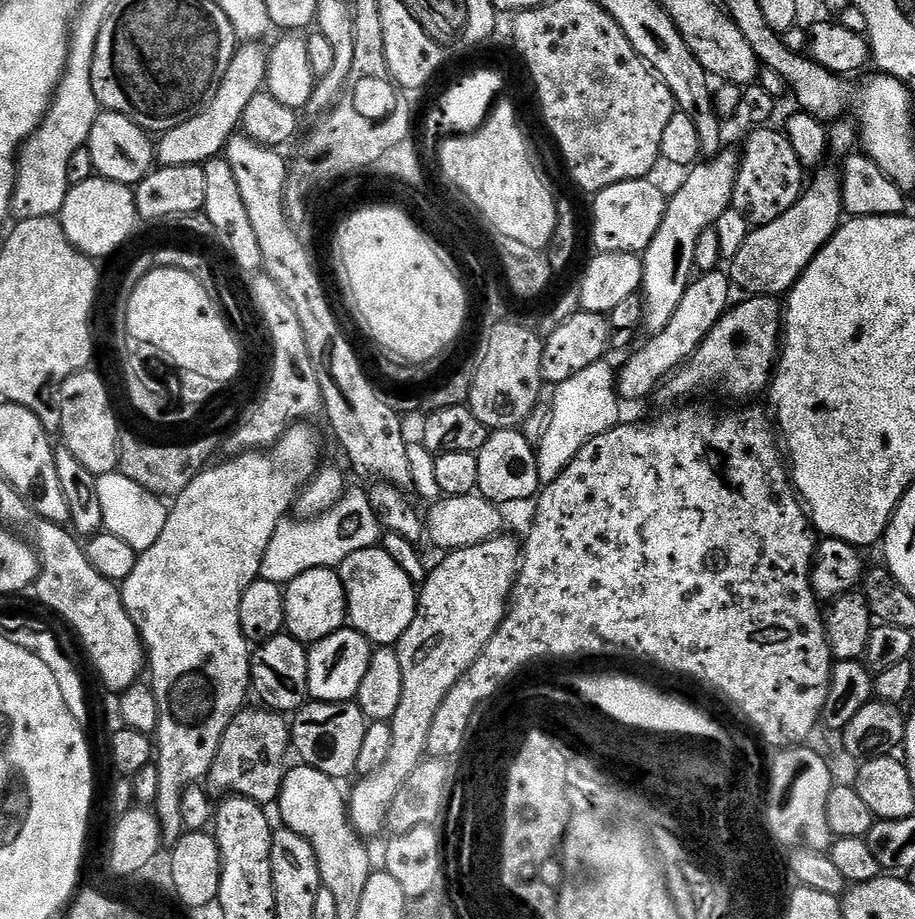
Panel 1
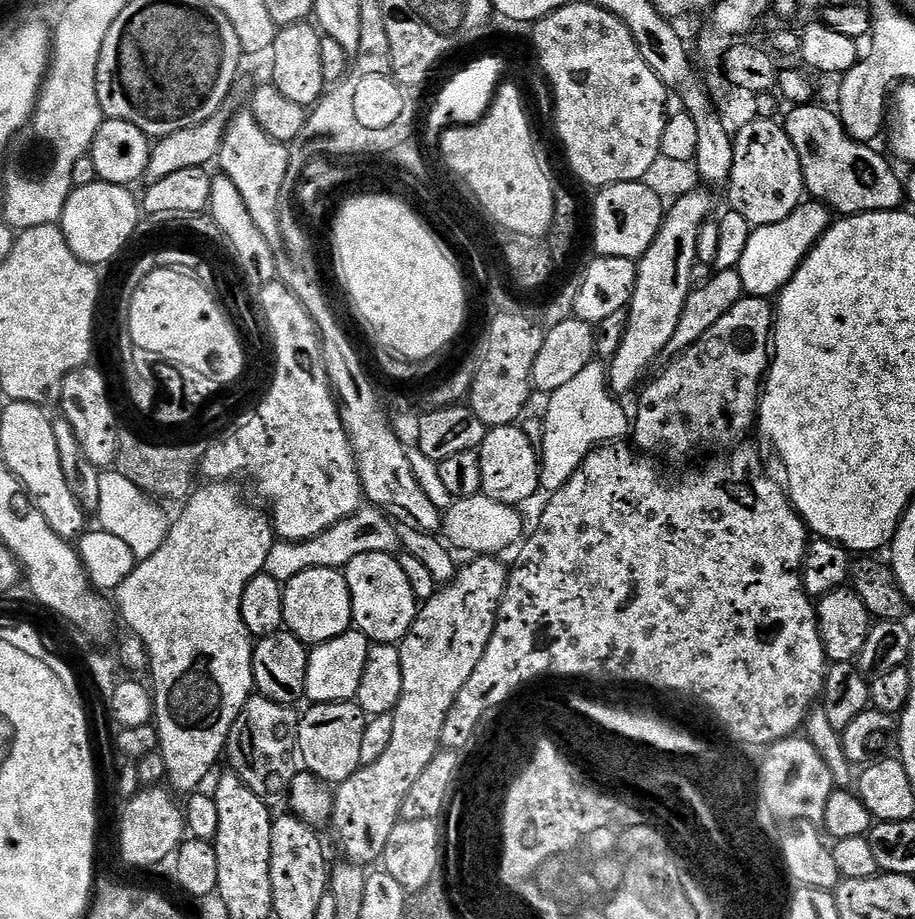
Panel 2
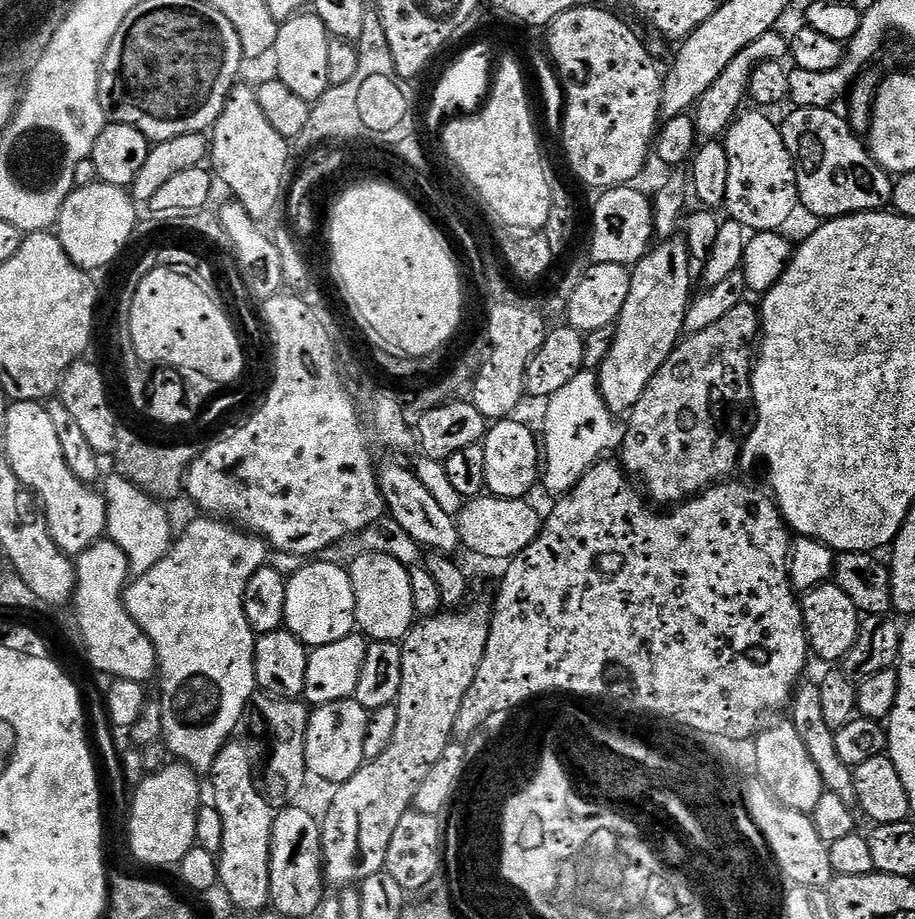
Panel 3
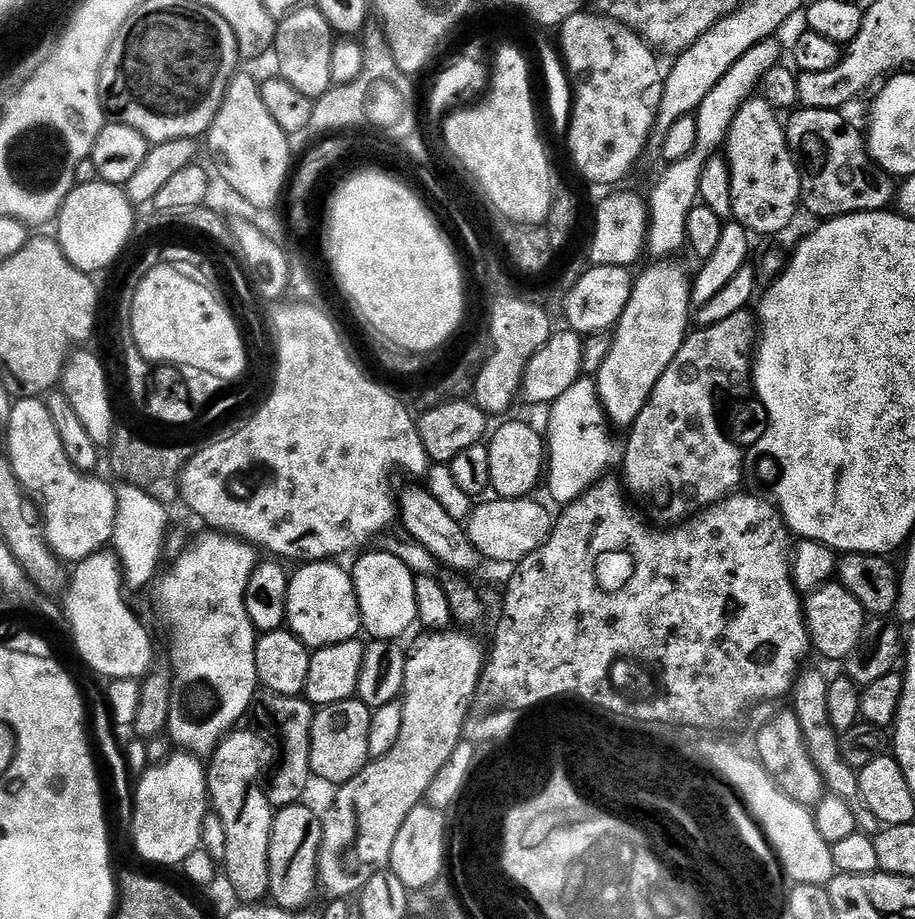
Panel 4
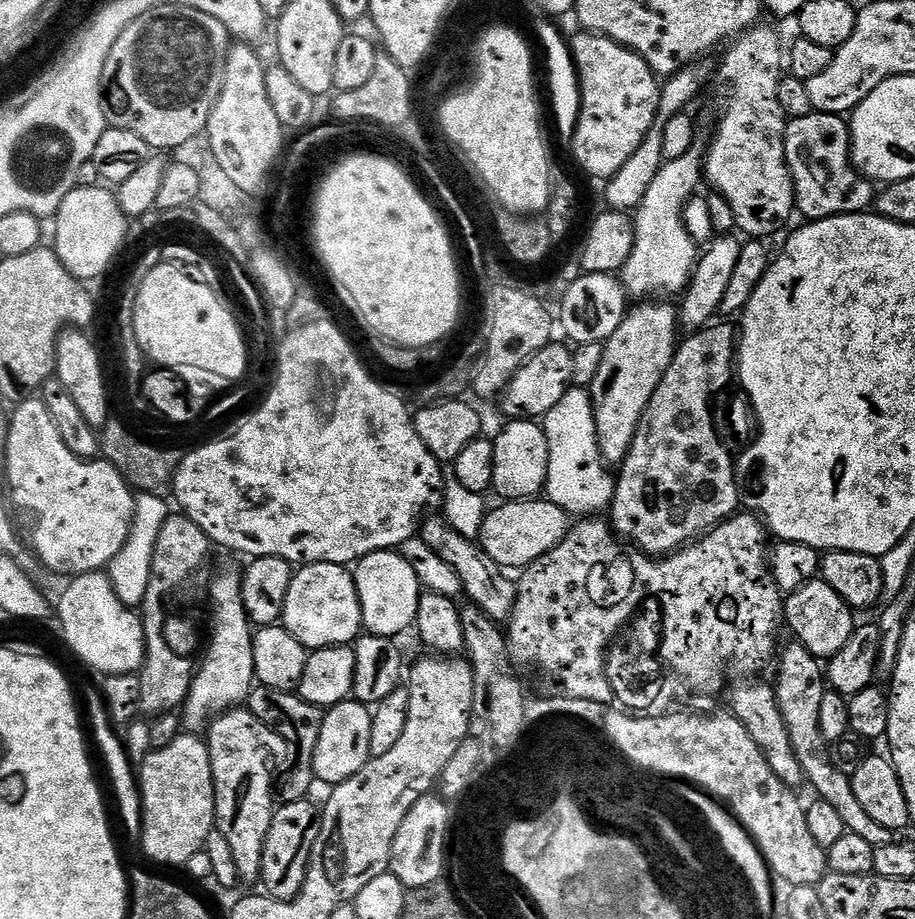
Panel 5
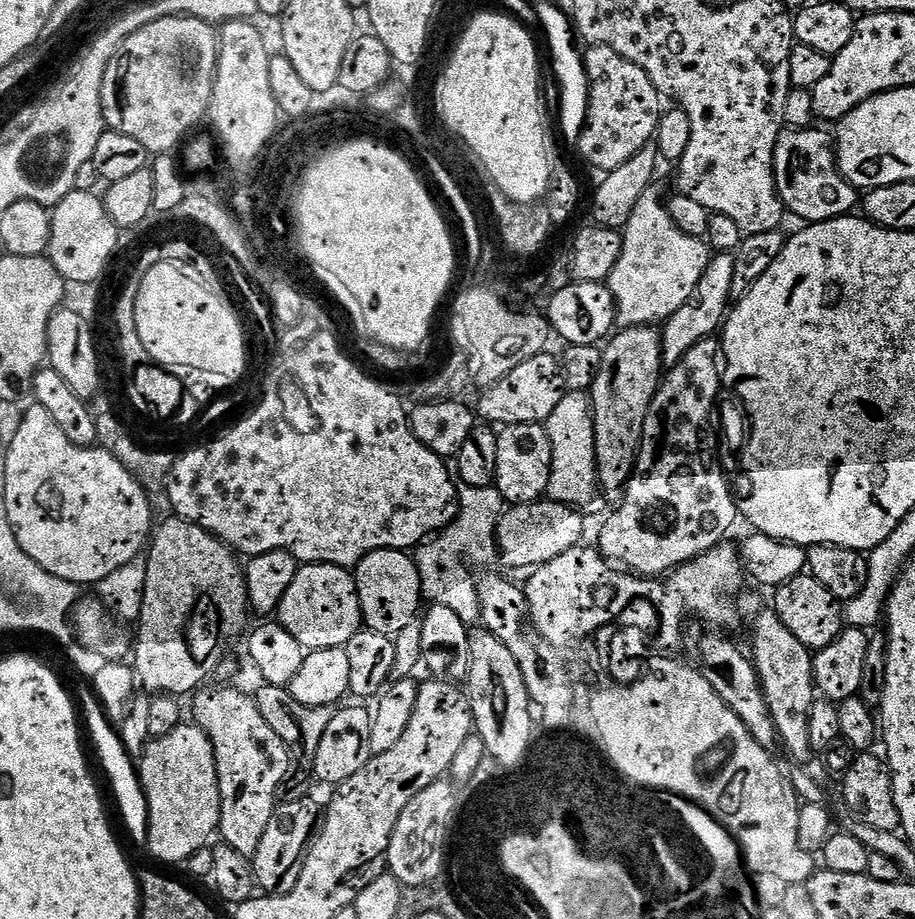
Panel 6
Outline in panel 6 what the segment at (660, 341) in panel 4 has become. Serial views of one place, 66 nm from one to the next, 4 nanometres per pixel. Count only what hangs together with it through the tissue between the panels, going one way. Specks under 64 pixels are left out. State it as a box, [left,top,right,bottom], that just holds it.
[590,327,666,506]

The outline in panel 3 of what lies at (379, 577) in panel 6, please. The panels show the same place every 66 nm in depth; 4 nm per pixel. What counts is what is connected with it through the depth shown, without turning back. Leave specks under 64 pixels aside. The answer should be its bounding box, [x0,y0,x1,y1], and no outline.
[350,553,417,642]

